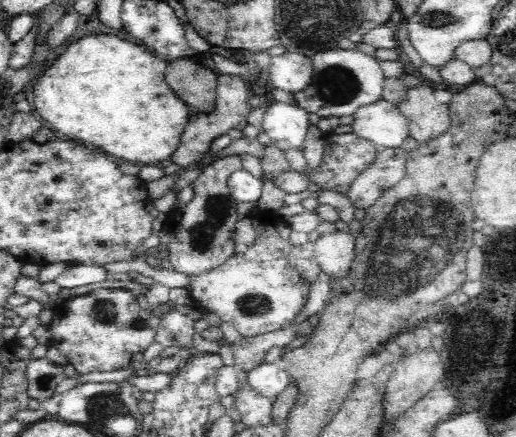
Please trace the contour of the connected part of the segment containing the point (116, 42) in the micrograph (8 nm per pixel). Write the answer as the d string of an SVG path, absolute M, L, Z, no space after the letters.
M90 34L74 43L67 43L65 52L38 77L32 85L33 112L42 120L42 126L65 134L73 140L94 149L98 146L108 155L140 165L154 165L170 159L180 144L180 136L188 124L192 112L184 100L164 80L169 62L154 56L141 44L120 34Z

